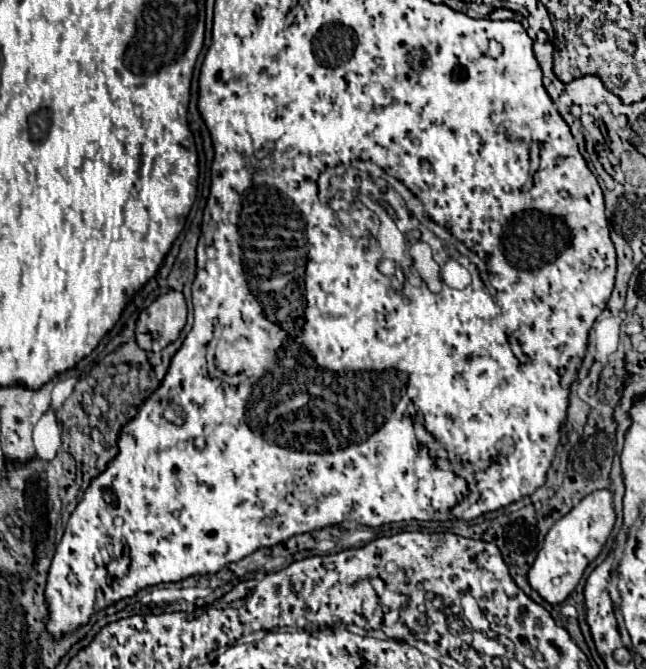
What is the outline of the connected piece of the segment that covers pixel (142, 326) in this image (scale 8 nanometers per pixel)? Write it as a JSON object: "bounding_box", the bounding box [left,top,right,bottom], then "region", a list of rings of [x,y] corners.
{"bounding_box":[135,291,187,351],"region":[[[169,291],[155,299],[145,311],[141,311],[135,327],[137,345],[143,351],[163,351],[173,343],[187,323],[187,305],[181,293]]]}

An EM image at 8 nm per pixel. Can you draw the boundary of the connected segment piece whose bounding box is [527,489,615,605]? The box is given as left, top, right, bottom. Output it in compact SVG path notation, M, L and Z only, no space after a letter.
M609 489L587 495L567 515L563 515L545 535L545 543L535 557L535 563L531 565L527 579L529 579L529 585L547 603L551 605L563 603L579 583L585 567L601 553L615 523L615 511L611 507L611 499L613 499L613 493Z

